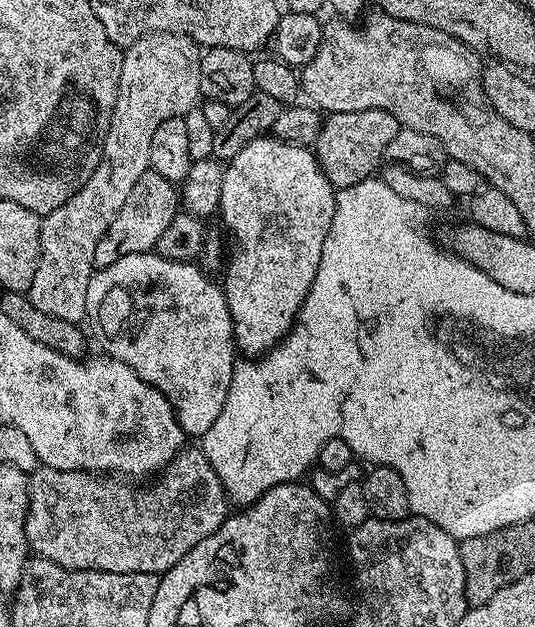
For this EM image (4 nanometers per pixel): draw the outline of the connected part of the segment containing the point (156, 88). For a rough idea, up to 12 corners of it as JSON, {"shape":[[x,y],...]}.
{"shape":[[183,33],[125,50],[98,166],[42,217],[28,294],[87,320],[104,231],[150,169],[152,135],[200,101]]}

